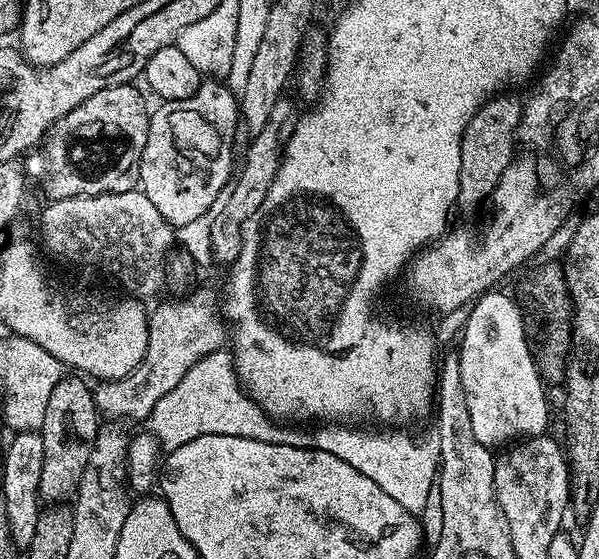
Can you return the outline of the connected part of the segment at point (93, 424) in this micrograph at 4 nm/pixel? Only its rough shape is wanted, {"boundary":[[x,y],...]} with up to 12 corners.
{"boundary":[[64,376],[41,429],[39,497],[78,490],[101,425],[94,389]]}

